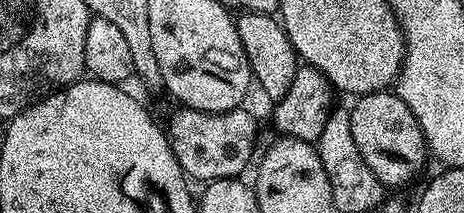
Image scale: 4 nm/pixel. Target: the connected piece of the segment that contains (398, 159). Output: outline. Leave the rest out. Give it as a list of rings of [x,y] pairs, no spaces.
[[[387,89],[358,96],[354,103],[355,107],[350,108],[353,141],[357,141],[357,149],[361,149],[365,165],[373,169],[384,188],[403,187],[406,183],[413,182],[418,177],[423,162],[429,159],[429,152],[421,125],[417,117],[413,117],[409,105],[401,101],[398,93]]]

